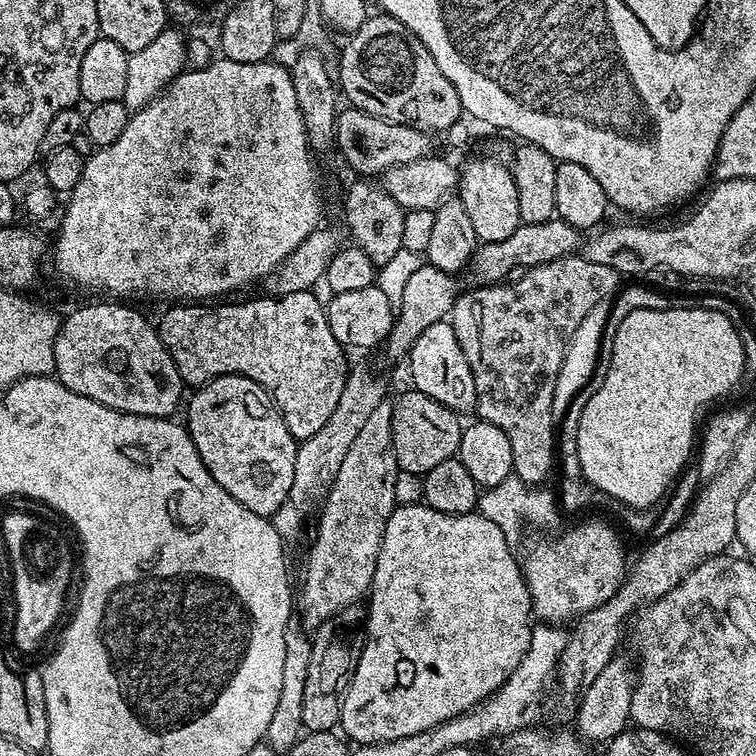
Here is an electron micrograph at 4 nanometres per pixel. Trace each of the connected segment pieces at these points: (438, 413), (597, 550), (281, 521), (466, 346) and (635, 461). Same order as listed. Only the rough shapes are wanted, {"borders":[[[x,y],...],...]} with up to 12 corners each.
{"borders":[[[415,390],[394,400],[399,471],[423,476],[459,453],[462,420]],[[584,520],[522,556],[537,621],[567,625],[620,589],[624,544]],[[353,367],[326,426],[299,441],[294,486],[271,516],[291,542],[328,495],[346,450],[389,395]],[[610,266],[472,286],[450,323],[475,415],[543,485],[594,370]],[[718,310],[626,314],[578,422],[598,492],[648,510],[745,375]]]}

